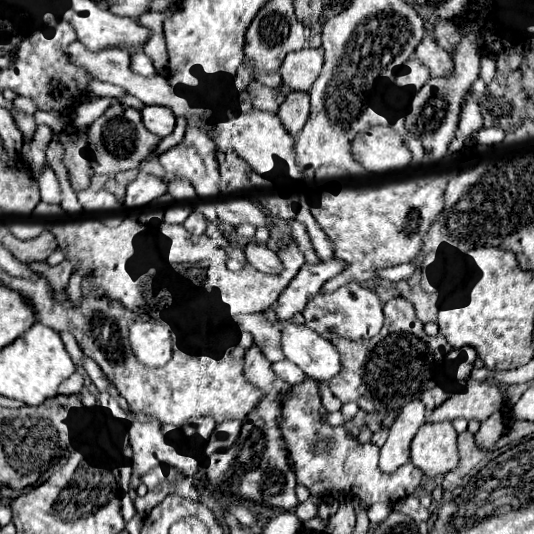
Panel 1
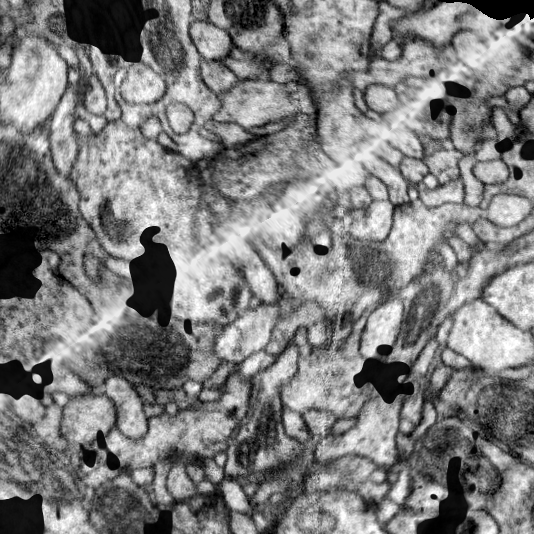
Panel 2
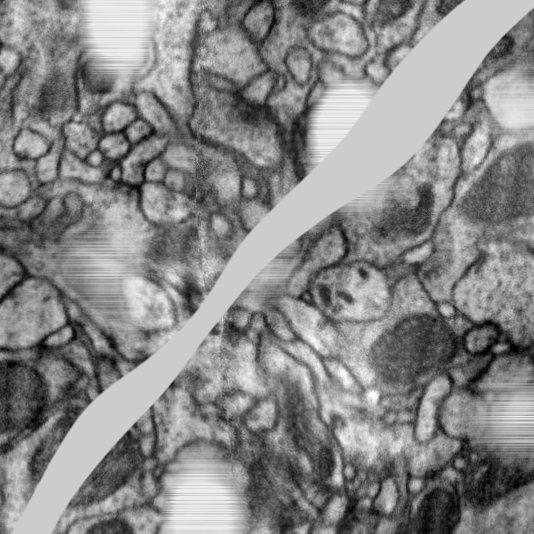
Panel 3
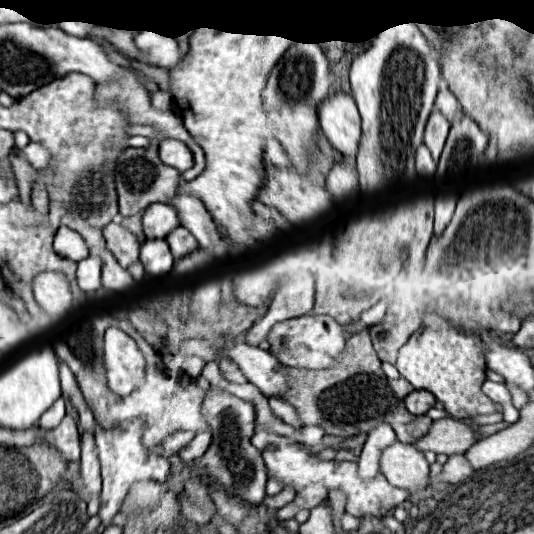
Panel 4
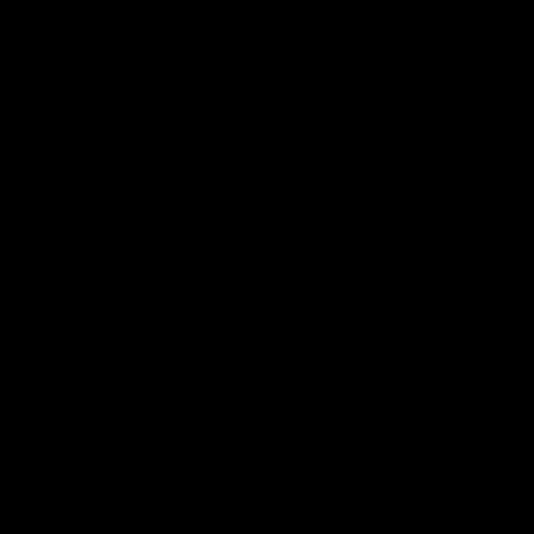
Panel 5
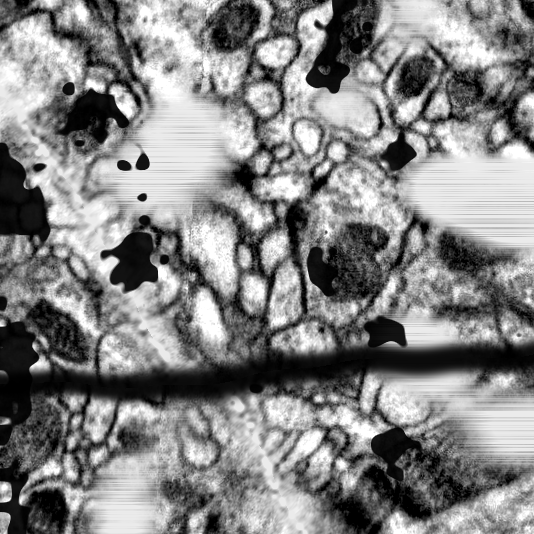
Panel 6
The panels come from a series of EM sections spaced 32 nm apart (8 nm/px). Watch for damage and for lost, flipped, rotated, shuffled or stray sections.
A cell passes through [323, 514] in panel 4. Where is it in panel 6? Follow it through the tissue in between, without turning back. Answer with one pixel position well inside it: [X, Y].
[320, 462]

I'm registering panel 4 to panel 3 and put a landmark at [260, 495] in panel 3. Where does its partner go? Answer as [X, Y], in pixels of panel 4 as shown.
[180, 522]

